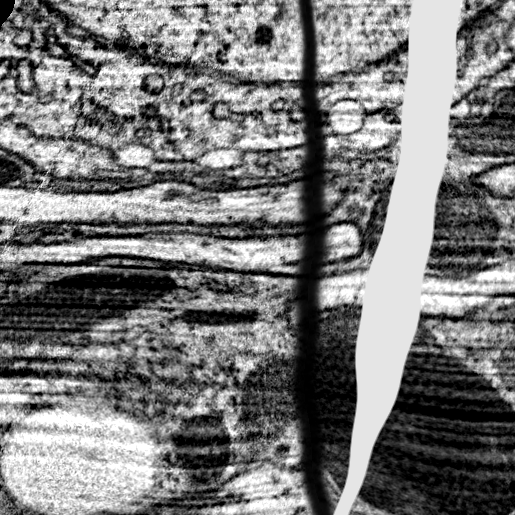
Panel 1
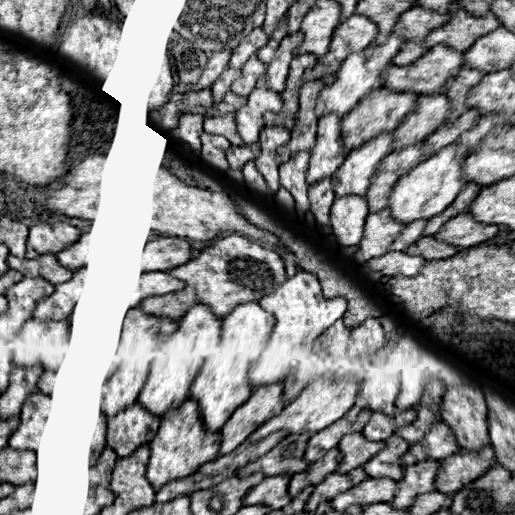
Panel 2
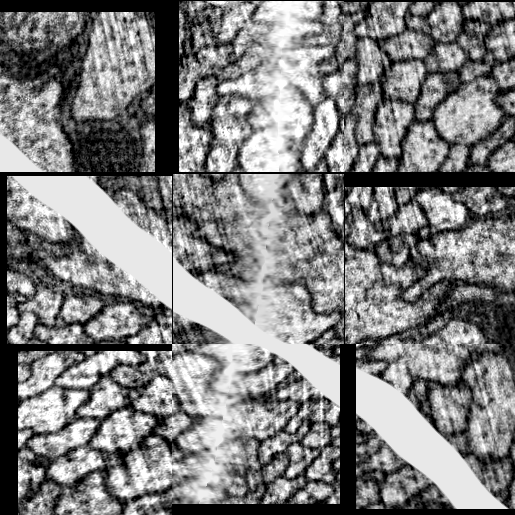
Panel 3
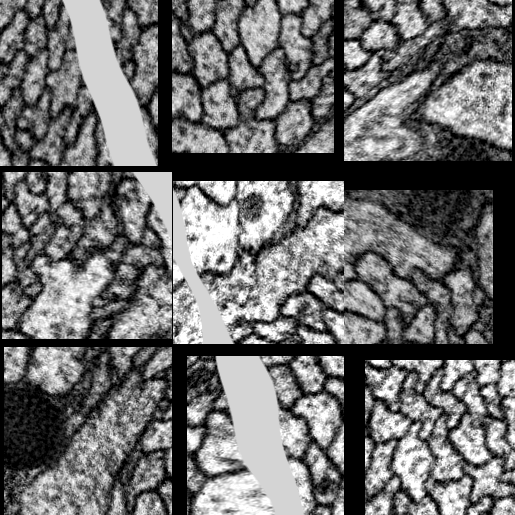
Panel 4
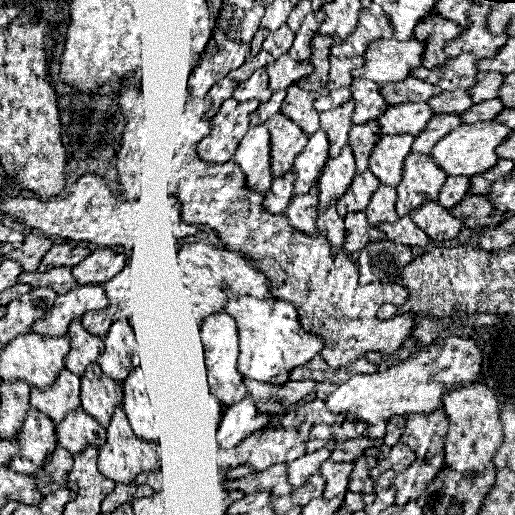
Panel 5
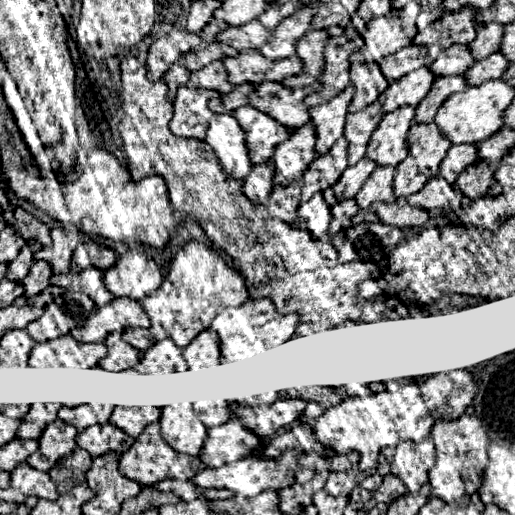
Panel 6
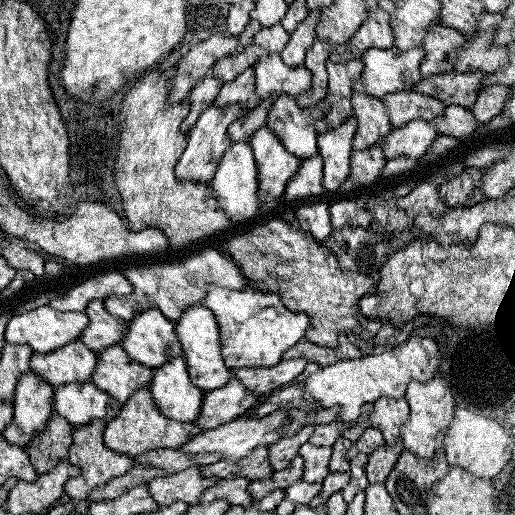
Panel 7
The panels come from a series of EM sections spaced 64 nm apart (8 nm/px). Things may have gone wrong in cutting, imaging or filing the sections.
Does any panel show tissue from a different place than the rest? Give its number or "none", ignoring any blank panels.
1

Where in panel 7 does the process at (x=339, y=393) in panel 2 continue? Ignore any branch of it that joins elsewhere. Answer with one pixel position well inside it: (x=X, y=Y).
(x=237, y=439)

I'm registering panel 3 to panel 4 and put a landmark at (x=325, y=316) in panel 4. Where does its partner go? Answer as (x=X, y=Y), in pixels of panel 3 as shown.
(x=312, y=166)

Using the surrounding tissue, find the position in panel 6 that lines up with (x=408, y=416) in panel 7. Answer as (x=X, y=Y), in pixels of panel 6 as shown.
(x=432, y=457)

